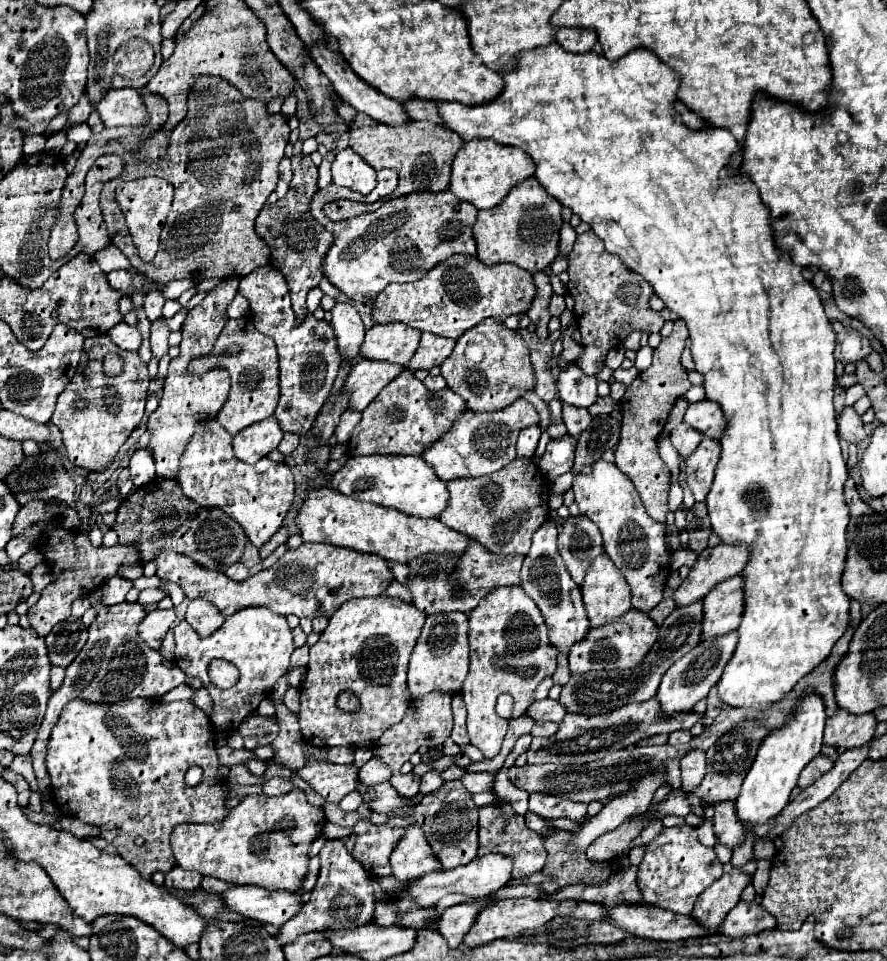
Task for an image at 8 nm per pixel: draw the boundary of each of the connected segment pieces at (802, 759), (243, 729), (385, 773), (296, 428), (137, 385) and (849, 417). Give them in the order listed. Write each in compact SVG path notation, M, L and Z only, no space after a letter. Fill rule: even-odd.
M806 694L800 700L800 706L786 718L786 724L782 728L776 728L760 742L760 750L754 758L754 764L750 772L744 778L740 796L736 800L738 818L742 822L750 824L764 824L768 818L780 814L784 806L788 804L790 792L798 782L800 772L812 758L818 756L822 748L822 732L824 732L824 720L826 720L826 706L824 700L818 694Z
M252 712L248 718L244 718L238 732L244 738L244 746L248 750L252 750L256 746L268 746L278 734L278 724L276 724L276 720L270 720L270 718L264 718L264 716Z
M372 756L362 768L360 768L360 782L364 782L364 786L376 786L376 782L384 782L390 780L392 770L388 770L388 766L384 766L380 762L380 758Z
M264 264L258 270L252 270L252 274L240 278L238 294L242 294L250 302L252 320L258 332L270 336L278 346L280 402L274 416L284 432L302 434L312 426L340 370L340 350L336 350L332 324L326 320L316 320L312 314L306 314L304 322L296 322L284 276L270 264Z
M106 336L84 340L80 366L76 368L72 382L68 382L64 392L58 396L56 410L50 418L50 422L60 428L68 458L74 466L82 466L82 468L88 468L90 472L98 472L114 460L114 456L118 454L118 448L142 422L148 382L150 382L150 374L146 364L140 360L138 352L132 354L132 352L120 350ZM108 352L120 354L124 362L124 370L116 376L108 376L104 372L104 356ZM80 398L84 398L88 406L76 410L76 402Z
M844 406L844 410L840 412L840 416L836 420L838 420L838 436L844 438L846 442L856 442L858 444L860 440L866 438L864 424L862 424L862 420L856 414L854 408Z

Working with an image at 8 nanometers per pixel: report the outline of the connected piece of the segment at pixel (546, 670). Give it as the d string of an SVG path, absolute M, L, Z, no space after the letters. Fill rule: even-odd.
M498 586L484 602L470 612L470 670L462 686L462 698L468 710L468 736L484 758L494 758L508 730L508 720L494 712L496 698L504 692L514 698L512 718L518 718L534 702L532 692L542 678L552 676L556 670L558 650L550 644L548 626L538 606L524 594L520 586Z

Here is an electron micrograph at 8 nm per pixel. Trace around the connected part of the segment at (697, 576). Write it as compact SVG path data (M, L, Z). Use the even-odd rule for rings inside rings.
M718 544L716 548L704 550L690 568L688 578L672 594L676 608L702 600L716 584L740 574L746 562L748 550L744 546Z

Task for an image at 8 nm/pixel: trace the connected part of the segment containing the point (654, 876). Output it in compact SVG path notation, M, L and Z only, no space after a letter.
M688 824L664 828L650 844L646 844L646 856L638 866L638 888L648 904L658 908L690 914L696 898L722 876L722 864L716 858L714 848L706 848L698 842L696 830Z

